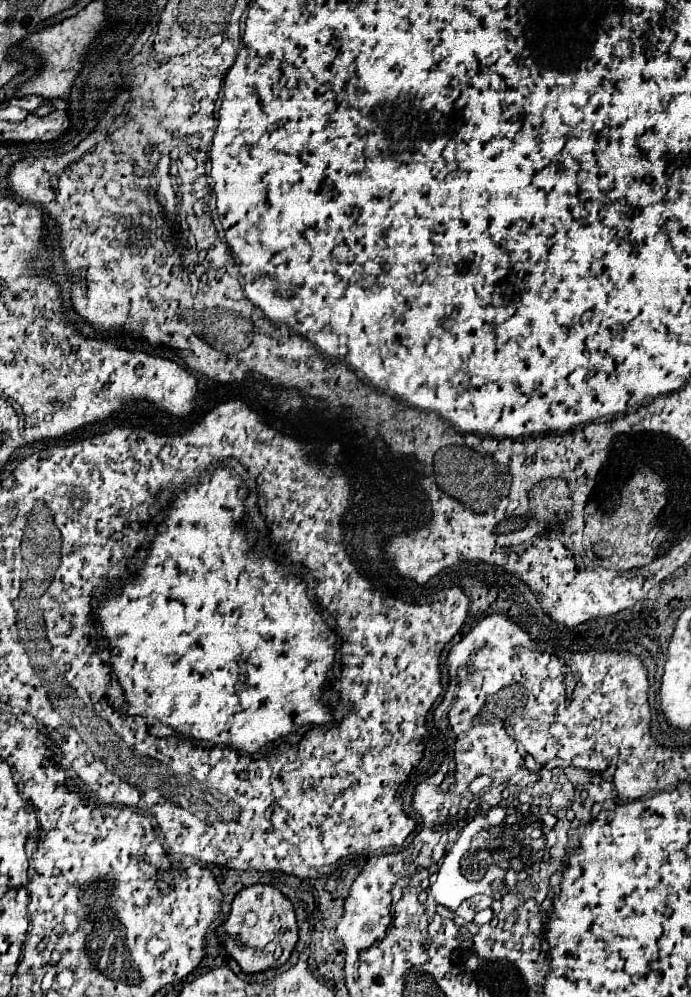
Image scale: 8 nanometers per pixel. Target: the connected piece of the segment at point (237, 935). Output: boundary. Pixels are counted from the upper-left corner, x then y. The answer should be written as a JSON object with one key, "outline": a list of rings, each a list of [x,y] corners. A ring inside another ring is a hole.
{"outline":[[[253,884],[235,896],[231,914],[217,928],[217,936],[221,938],[227,952],[237,960],[237,964],[245,974],[265,972],[269,968],[283,966],[289,960],[291,952],[295,950],[297,942],[293,942],[293,918],[295,912],[291,902],[277,888],[269,884]],[[279,946],[281,946],[281,958],[277,958],[277,966],[275,966],[273,956]]]}

